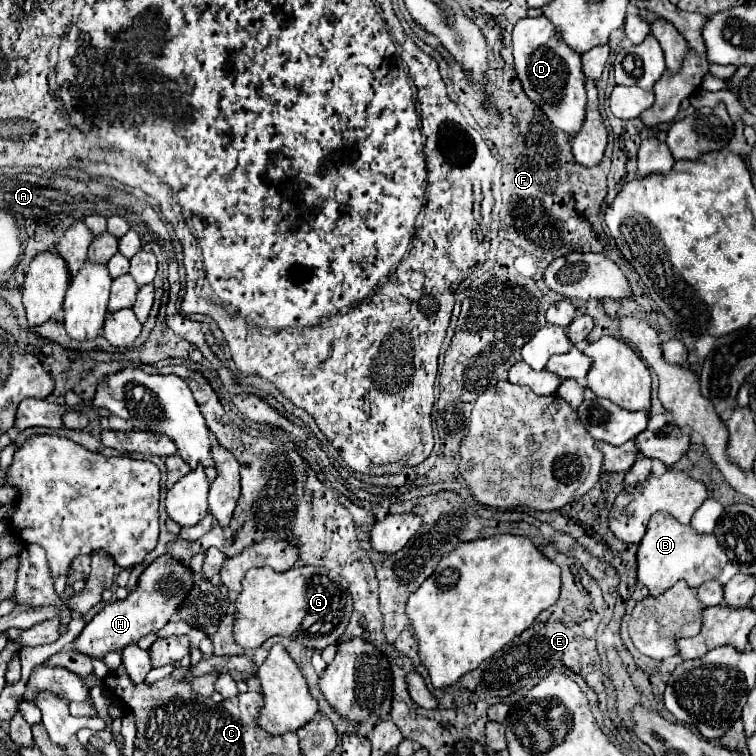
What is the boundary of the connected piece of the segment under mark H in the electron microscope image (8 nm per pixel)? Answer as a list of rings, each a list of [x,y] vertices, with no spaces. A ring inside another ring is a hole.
[[[158,557],[146,567],[138,579],[138,587],[126,599],[108,603],[100,613],[94,615],[92,621],[86,623],[84,631],[74,641],[74,651],[92,659],[102,659],[106,653],[122,651],[124,647],[138,643],[144,635],[156,633],[168,623],[180,601],[184,601],[188,589],[192,589],[192,581],[194,575],[180,565],[180,561],[172,561],[172,557]]]

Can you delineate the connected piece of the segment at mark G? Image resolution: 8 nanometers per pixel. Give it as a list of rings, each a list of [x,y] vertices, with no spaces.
[[[268,567],[250,569],[242,579],[242,593],[236,599],[234,641],[244,649],[256,649],[274,635],[288,637],[312,651],[322,651],[344,633],[352,613],[348,583],[324,567],[294,567],[276,573]]]

